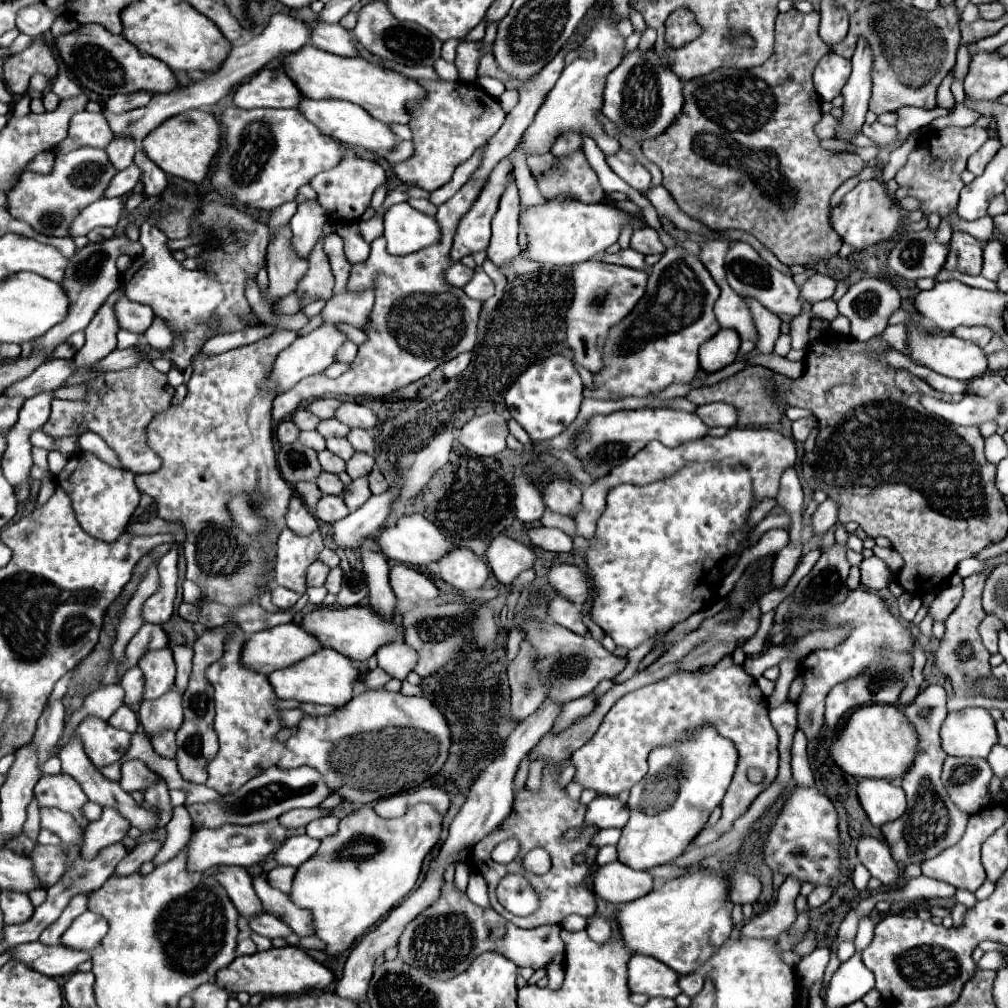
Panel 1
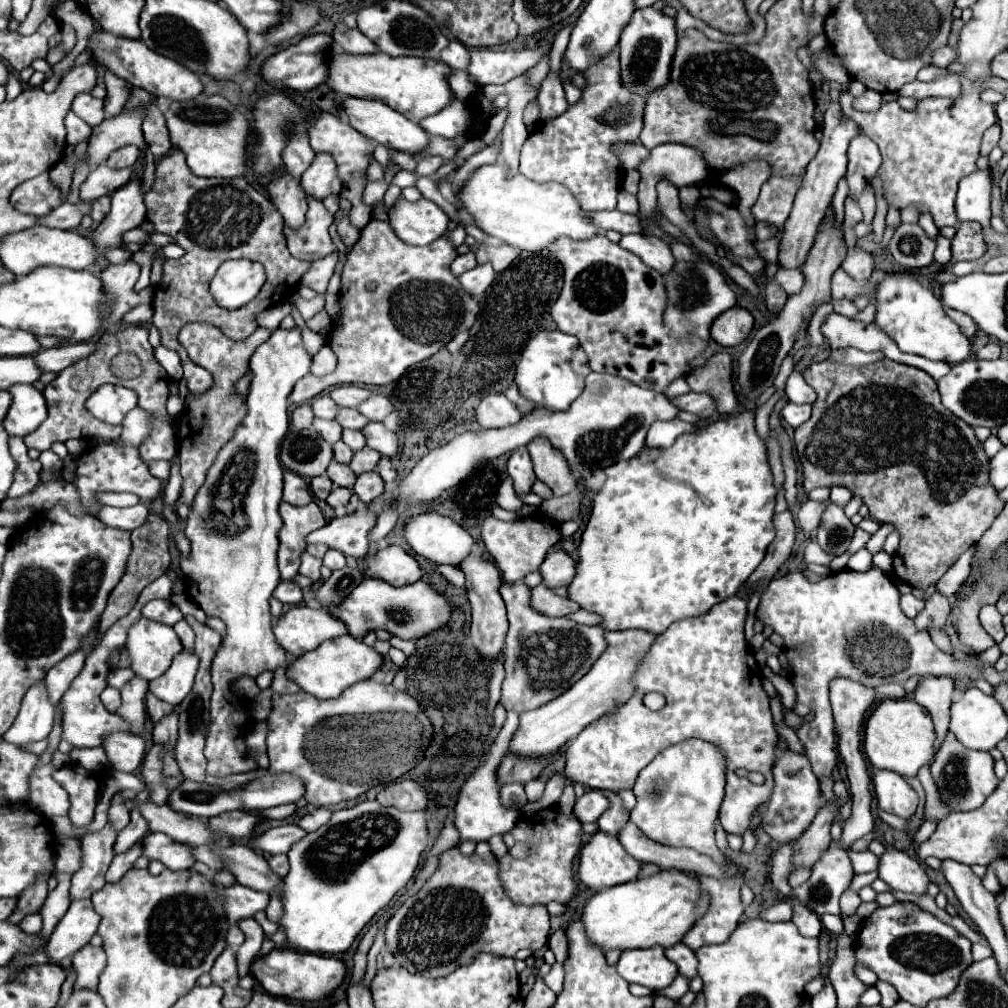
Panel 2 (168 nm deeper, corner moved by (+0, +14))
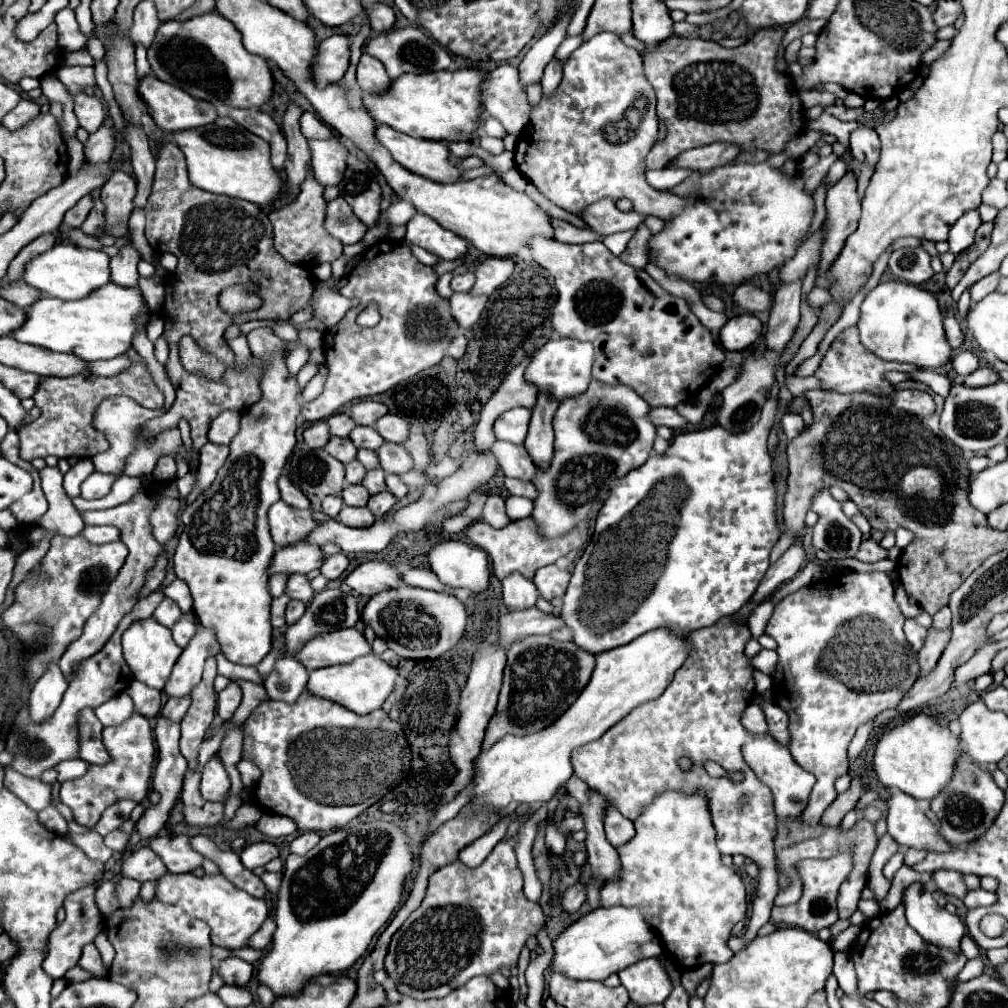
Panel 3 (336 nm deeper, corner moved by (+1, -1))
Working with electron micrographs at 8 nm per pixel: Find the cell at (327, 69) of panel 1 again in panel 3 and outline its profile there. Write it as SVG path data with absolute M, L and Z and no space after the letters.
M440 70L430 74L402 74L390 82L386 92L382 94L364 94L362 104L366 112L380 124L388 124L398 132L404 132L412 138L428 138L428 140L470 140L470 134L478 128L478 106L480 106L480 92L478 84L482 84L482 72L478 70Z

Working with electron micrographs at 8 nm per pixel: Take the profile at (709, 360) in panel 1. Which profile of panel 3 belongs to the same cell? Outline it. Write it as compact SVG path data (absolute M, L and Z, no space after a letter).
M740 314L730 318L720 330L720 344L726 350L746 350L762 334L762 324L752 314Z

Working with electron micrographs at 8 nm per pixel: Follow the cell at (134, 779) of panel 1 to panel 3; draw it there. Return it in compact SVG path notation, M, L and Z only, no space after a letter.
M90 708L80 712L80 758L90 764L108 764L110 756L102 744L102 724Z

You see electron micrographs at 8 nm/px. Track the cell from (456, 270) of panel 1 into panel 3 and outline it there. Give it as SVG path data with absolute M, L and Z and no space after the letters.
M466 272L466 274L458 274L452 278L452 290L454 292L468 292L474 286L474 274Z

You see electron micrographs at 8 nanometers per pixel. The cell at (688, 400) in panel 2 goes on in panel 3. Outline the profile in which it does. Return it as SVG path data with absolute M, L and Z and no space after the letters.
M652 408L650 420L656 426L668 426L668 428L674 428L674 430L682 430L688 424L688 420L684 416L680 416L674 408Z

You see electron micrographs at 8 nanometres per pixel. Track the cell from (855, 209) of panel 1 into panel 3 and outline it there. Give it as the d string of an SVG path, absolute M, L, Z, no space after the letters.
M858 128L850 136L850 152L858 164L874 166L880 158L880 140L874 128Z

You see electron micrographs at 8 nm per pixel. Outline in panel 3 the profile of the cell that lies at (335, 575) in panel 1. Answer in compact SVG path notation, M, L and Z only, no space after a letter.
M332 554L332 556L328 556L326 560L324 560L324 564L322 564L322 568L320 568L320 572L328 578L328 580L336 580L336 578L340 578L342 574L344 574L344 570L348 568L348 558L346 558L346 554Z

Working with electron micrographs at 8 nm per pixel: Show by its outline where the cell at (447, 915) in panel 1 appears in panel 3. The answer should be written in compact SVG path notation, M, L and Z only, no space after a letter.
M516 838L500 840L478 868L468 868L464 862L454 860L452 864L440 868L430 876L422 904L392 936L386 954L384 968L394 980L400 994L406 994L416 1000L442 998L474 976L492 976L504 966L516 966L520 950L524 948L528 936L538 936L538 932L542 930L544 914L540 904L530 902L522 892L522 874L514 856L514 844Z

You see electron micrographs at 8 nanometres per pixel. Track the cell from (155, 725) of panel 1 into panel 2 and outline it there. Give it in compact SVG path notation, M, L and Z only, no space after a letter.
M183 649L179 655L173 657L171 667L161 677L149 681L149 691L161 701L179 705L193 689L197 667L199 667L199 657L195 655L195 651Z

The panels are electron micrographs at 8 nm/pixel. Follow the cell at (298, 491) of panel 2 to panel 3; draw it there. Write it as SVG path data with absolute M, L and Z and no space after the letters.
M280 476L278 480L278 488L280 488L280 494L282 494L282 500L292 506L292 508L300 508L300 510L306 510L310 508L310 500L286 478L286 476Z

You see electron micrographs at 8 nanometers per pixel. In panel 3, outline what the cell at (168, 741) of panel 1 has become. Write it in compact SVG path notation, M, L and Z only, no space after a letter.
M134 680L126 690L124 690L132 702L134 702L134 710L146 718L156 718L160 708L162 708L162 694L160 690L154 690L150 686L144 686L142 682Z

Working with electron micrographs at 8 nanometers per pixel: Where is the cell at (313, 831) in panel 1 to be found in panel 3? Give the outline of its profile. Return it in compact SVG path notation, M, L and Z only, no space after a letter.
M304 832L304 834L300 834L300 836L296 836L292 840L290 850L294 854L306 854L306 852L310 852L320 842L320 838L322 838L320 832Z

